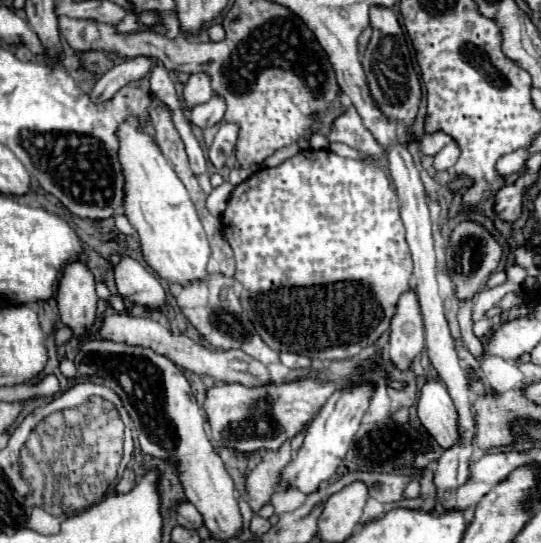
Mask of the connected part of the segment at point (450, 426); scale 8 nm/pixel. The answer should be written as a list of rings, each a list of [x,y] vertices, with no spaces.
[[[428,379],[420,389],[418,417],[442,449],[448,449],[458,441],[456,409],[440,379]]]

